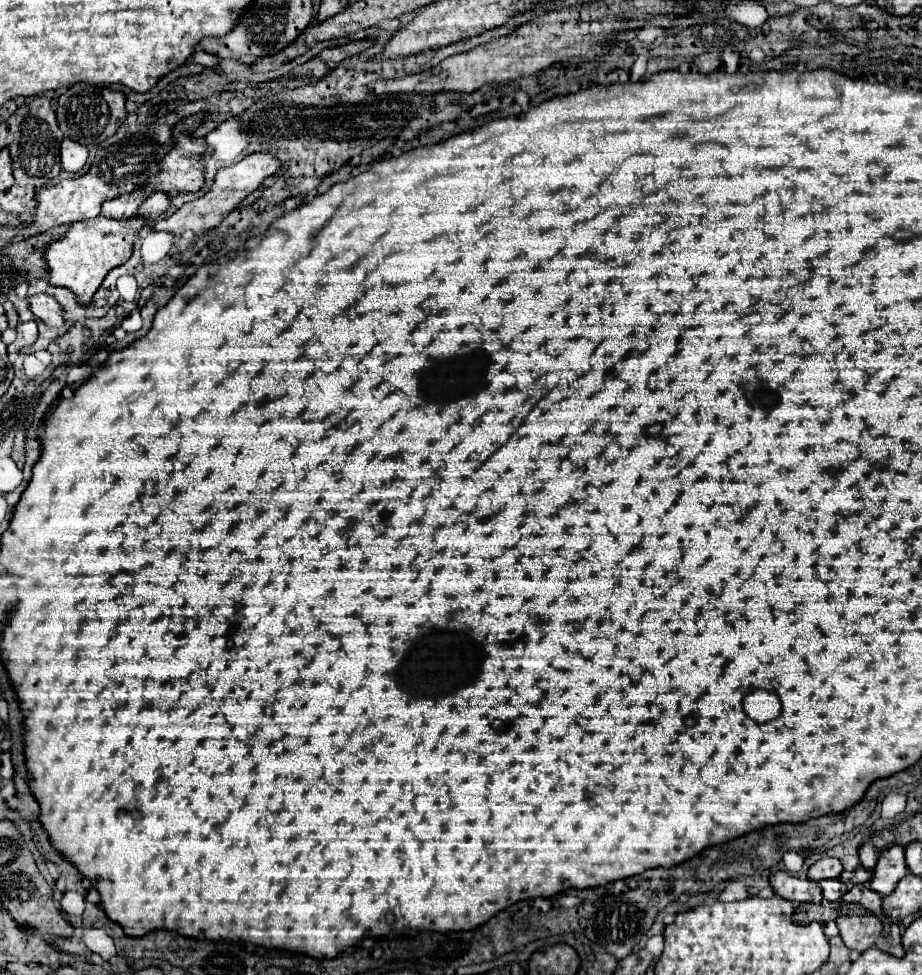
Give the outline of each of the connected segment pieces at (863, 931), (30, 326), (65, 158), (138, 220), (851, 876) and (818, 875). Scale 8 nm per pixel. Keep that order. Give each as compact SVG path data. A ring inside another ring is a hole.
M872 913L862 915L862 917L840 915L836 919L836 925L840 929L840 937L844 945L860 953L864 953L870 947L880 947L886 941L882 937L882 923Z
M34 321L18 323L16 333L18 333L18 337L22 339L24 345L32 345L32 343L36 341L36 337L38 337L38 329L36 329L36 323L34 323Z
M64 139L62 147L60 147L60 161L62 161L62 169L64 171L80 171L84 167L88 159L88 149L86 145L80 145L76 141Z
M152 193L140 205L140 211L144 211L144 215L136 215L132 219L120 219L120 221L98 215L96 219L90 219L90 221L72 223L60 239L46 245L46 249L44 249L50 285L70 289L80 299L80 305L88 305L92 301L92 295L104 281L106 273L110 269L122 265L124 261L128 261L128 257L132 253L136 231L140 231L148 221L158 219L158 215L162 215L168 209L168 205L170 205L168 193Z
M858 867L858 869L852 871L852 873L844 873L840 879L842 879L842 881L848 881L850 885L868 883L868 881L872 879L872 871L870 871L870 869L864 869L864 867Z
M828 857L828 859L820 859L816 861L810 869L808 869L808 879L812 881L822 881L822 879L836 879L840 877L840 873L844 871L840 859L836 857Z

